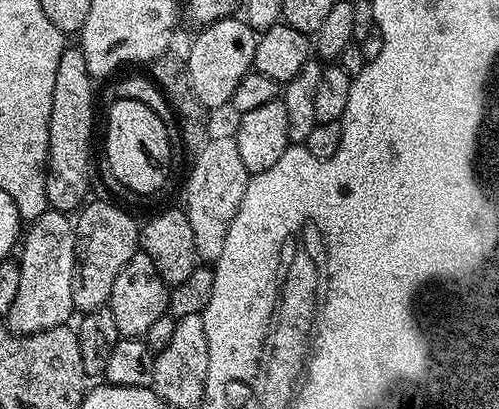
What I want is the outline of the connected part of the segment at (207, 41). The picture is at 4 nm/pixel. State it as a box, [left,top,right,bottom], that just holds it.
[187,16,259,110]

